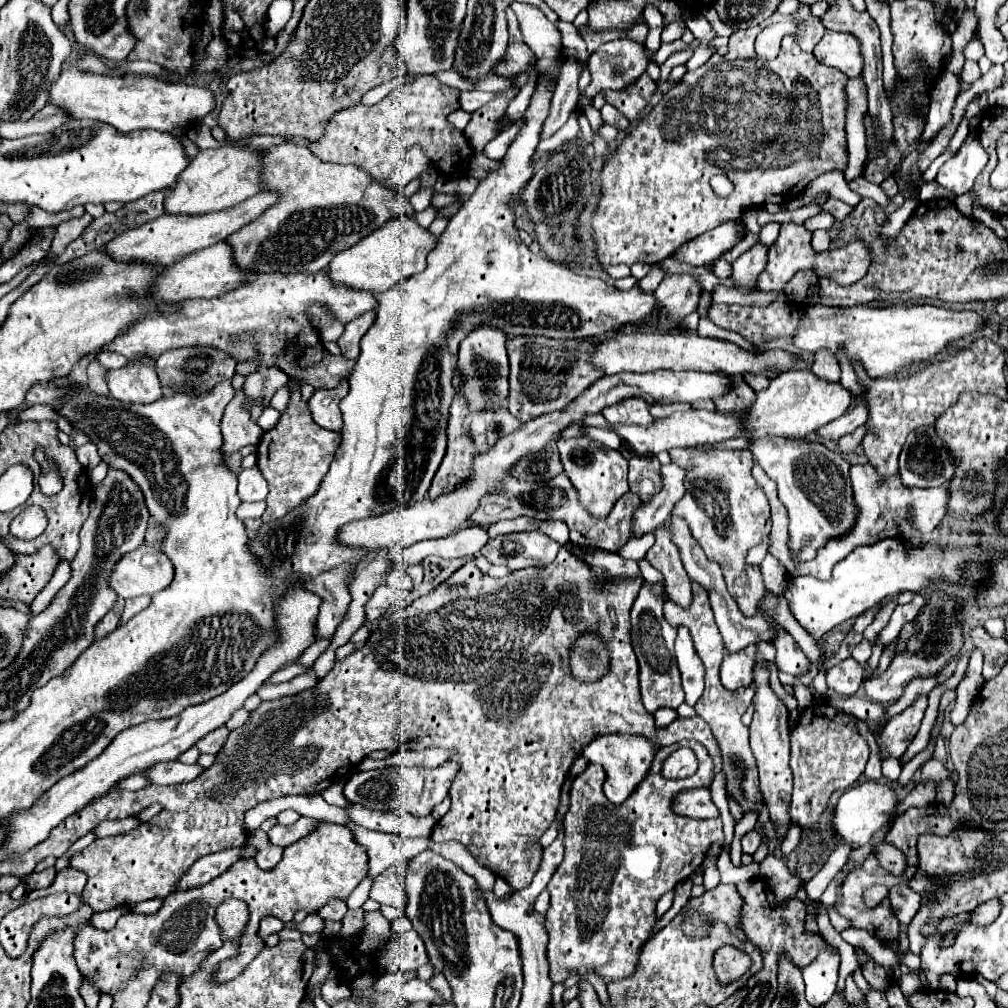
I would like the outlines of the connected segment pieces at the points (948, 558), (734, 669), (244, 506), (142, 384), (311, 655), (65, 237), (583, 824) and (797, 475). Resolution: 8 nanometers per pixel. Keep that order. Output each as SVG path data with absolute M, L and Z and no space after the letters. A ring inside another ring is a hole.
M883 539L873 545L853 549L843 561L839 561L839 565L835 565L833 575L827 581L819 581L817 577L807 575L789 579L783 595L797 623L813 639L819 641L833 627L859 617L875 603L881 603L885 597L895 597L899 591L919 593L941 579L957 583L963 561L965 557L953 549L939 551L933 545L927 545L923 549L907 549L907 543L903 539Z
M747 645L739 653L727 653L721 663L721 683L725 689L735 691L753 683L753 665L757 661L757 647Z
M257 501L257 503L241 503L237 509L237 517L239 519L249 519L249 517L261 517L265 511L265 501Z
M153 359L129 361L123 369L107 373L111 397L123 403L153 403L163 397Z
M329 637L329 639L323 639L323 641L315 641L315 643L299 657L299 663L311 667L311 665L315 663L315 659L317 659L329 645L331 645L331 637Z
M83 215L83 217L77 217L77 219L71 219L71 221L65 221L57 227L57 233L55 233L55 239L51 243L51 251L49 253L55 253L55 255L61 255L65 251L65 247L75 241L83 231L85 227L93 221L91 215Z
M679 741L661 749L655 759L653 767L645 781L639 783L635 793L621 803L613 805L603 795L603 781L605 771L599 765L589 765L585 773L575 777L571 787L571 809L563 823L563 847L565 857L559 869L551 877L551 907L545 915L545 929L549 935L547 945L547 959L549 963L549 977L553 983L565 981L571 973L585 973L585 967L595 967L605 983L629 977L641 953L641 945L649 939L651 927L655 925L655 903L667 891L671 891L681 879L687 879L699 865L703 863L709 847L713 843L723 845L723 827L721 819L687 819L679 817L671 811L671 801L679 791L703 787L713 777L713 763L707 755L707 749L697 741ZM679 747L691 747L699 759L699 769L695 775L685 779L665 779L661 775L661 767L665 759ZM625 857L641 857L639 863L629 869L625 865Z
M761 437L751 439L751 453L765 473L777 481L779 499L789 511L791 549L801 561L811 561L815 549L827 537L839 537L855 521L855 501L851 497L849 461L829 451L819 441L789 439L789 437Z

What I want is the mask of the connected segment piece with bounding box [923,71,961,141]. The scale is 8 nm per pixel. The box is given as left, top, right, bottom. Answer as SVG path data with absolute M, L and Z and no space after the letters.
M943 71L931 91L931 109L927 115L923 141L929 141L935 137L949 121L951 121L951 107L955 105L955 99L961 91L961 81L957 75Z

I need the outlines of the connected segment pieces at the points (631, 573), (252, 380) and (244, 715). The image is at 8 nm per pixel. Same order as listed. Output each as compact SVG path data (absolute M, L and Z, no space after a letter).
M569 543L565 548L578 557L584 557L589 566L599 566L608 570L607 572L620 579L634 579L641 575L637 561L620 557L617 553L611 553L599 549L581 549L577 545Z
M273 365L271 367L259 367L253 373L249 373L245 377L245 391L247 391L247 397L249 397L245 409L251 409L253 401L259 399L259 397L263 397L265 405L269 405L273 393L279 387L283 387L287 383L287 379L289 377L279 367L273 367Z
M239 709L239 711L235 711L235 713L233 713L233 717L227 721L227 725L225 725L225 727L227 727L227 729L237 729L237 727L241 727L241 725L249 719L249 715L251 715L249 711Z

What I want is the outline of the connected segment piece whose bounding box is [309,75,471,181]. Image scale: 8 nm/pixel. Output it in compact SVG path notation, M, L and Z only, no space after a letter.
M423 75L409 89L395 89L371 107L357 105L337 111L327 123L323 137L309 139L309 151L327 163L355 165L381 181L395 171L413 145L421 145L439 173L457 175L459 171L467 171L471 157L469 141L447 121L447 115L461 107L459 93L459 89L447 87L439 79Z

